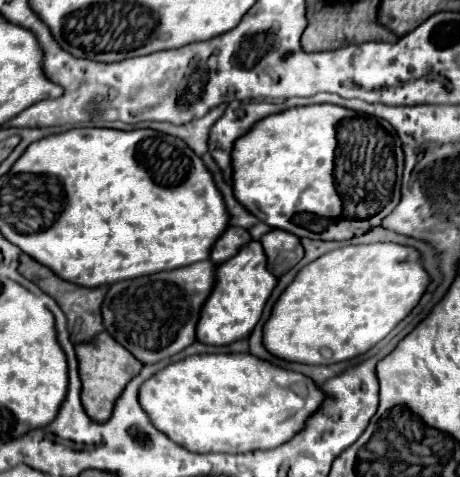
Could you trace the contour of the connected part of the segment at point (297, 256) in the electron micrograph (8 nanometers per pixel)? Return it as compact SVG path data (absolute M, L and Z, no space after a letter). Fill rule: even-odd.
M270 230L260 238L260 242L268 258L268 270L274 276L282 276L304 256L304 248L298 236L284 230Z

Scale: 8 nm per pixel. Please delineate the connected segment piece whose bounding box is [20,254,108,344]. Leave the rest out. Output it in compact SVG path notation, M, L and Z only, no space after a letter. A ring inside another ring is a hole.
M20 254L20 274L28 280L32 280L40 290L44 290L46 294L50 294L58 306L62 308L62 312L66 314L66 320L68 320L68 332L70 332L70 340L74 344L78 342L88 342L92 340L98 332L104 330L102 326L102 316L100 316L100 304L102 304L102 298L104 298L104 292L108 290L106 286L104 288L80 288L76 284L68 284L66 280L60 280L54 272L50 272L50 268L44 268L40 262L32 260L30 256L26 254Z

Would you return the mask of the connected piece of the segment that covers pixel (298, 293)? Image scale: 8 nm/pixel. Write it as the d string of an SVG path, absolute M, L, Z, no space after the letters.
M380 242L332 250L306 264L280 294L264 324L262 344L286 362L318 366L350 360L390 334L418 304L426 284L428 274L412 248Z

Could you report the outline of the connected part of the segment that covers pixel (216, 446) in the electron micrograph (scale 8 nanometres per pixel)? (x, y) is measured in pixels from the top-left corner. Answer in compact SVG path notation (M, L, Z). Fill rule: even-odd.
M196 354L172 362L150 376L138 390L138 402L150 422L178 446L192 452L252 452L276 448L304 428L308 416L322 404L324 392L296 372L278 368L252 354Z

